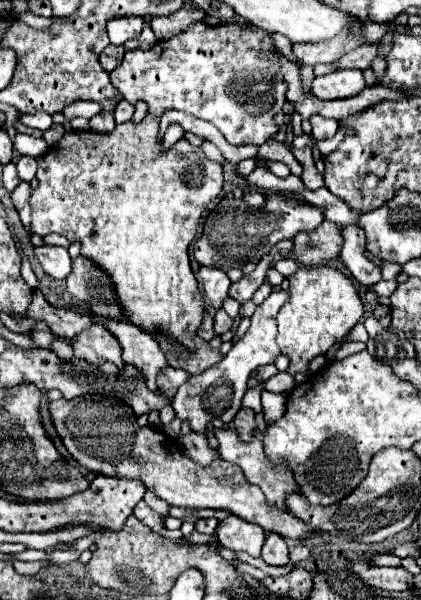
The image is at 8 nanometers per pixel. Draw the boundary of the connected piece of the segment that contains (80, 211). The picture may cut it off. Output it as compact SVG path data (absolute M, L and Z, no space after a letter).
M149 114L138 124L132 120L117 124L111 133L66 131L64 137L48 149L48 155L40 155L36 161L36 179L40 185L30 197L30 231L42 237L58 233L70 243L82 243L80 253L110 275L124 315L128 315L128 323L146 333L168 331L180 345L192 347L192 339L202 325L204 299L190 269L188 247L208 203L222 191L222 165L208 161L202 149L192 147L186 139L180 139L168 151L162 151L160 117Z

